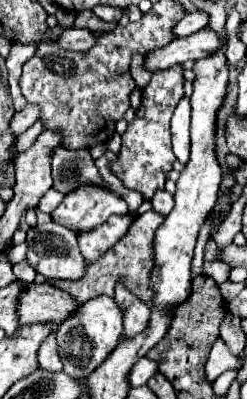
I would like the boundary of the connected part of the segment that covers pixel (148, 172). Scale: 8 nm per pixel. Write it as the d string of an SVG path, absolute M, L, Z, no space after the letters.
M180 64L154 72L150 84L142 90L142 106L136 112L136 120L128 124L128 130L122 136L118 160L110 162L110 168L124 182L124 186L142 192L146 200L150 200L158 188L164 188L166 174L172 170L172 164L176 160L170 140L170 118L176 104L184 96L184 82L186 80Z

